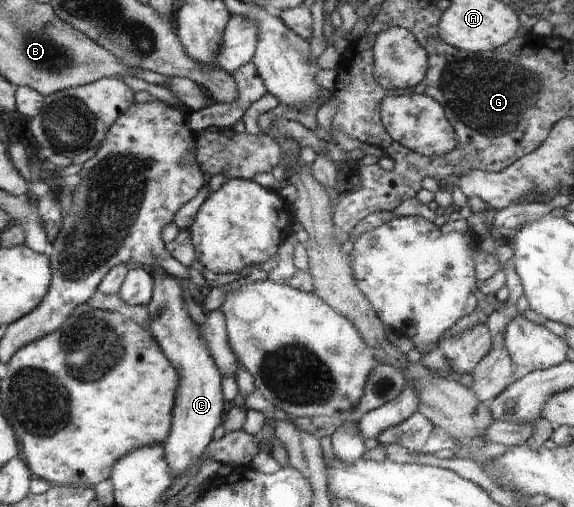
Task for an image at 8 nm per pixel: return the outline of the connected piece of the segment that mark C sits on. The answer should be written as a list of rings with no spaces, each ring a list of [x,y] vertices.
[[[154,266],[150,272],[152,272],[154,289],[151,300],[147,303],[150,319],[146,326],[179,375],[172,408],[171,430],[164,441],[166,461],[169,468],[175,471],[176,477],[202,455],[204,448],[213,440],[214,429],[222,423],[225,402],[222,395],[222,375],[210,353],[205,337],[188,314],[188,305],[182,298],[180,279],[160,266]]]

